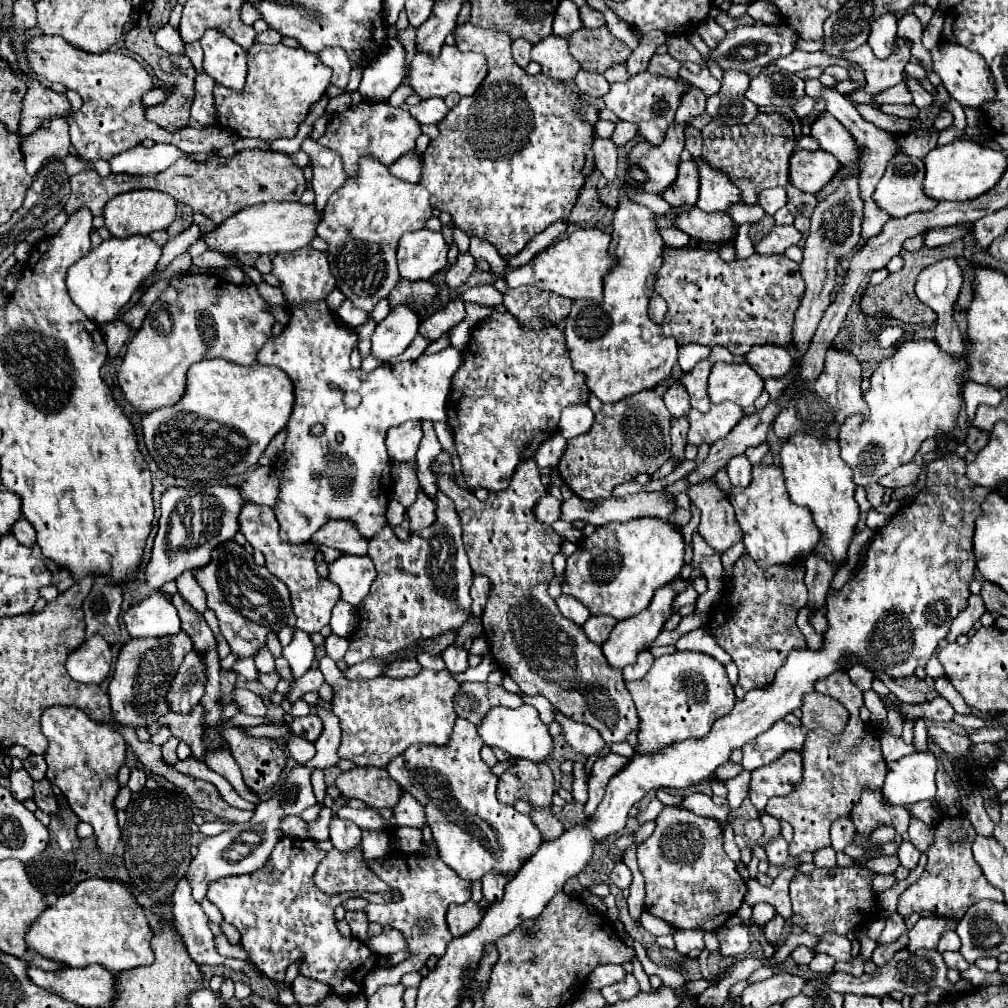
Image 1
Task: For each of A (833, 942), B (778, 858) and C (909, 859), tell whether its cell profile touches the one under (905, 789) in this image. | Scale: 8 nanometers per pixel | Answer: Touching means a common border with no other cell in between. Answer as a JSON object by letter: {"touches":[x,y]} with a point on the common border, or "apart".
{"A":"apart","B":"apart","C":"apart"}

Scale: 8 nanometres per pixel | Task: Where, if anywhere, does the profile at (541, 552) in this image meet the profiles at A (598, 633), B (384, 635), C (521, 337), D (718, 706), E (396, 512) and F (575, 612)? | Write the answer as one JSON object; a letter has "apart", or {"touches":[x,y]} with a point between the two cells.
{"A":{"touches":[588,637]},"B":{"touches":[461,528]},"C":{"touches":[512,476]},"D":{"touches":[633,703]},"E":"apart","F":{"touches":[565,616]}}

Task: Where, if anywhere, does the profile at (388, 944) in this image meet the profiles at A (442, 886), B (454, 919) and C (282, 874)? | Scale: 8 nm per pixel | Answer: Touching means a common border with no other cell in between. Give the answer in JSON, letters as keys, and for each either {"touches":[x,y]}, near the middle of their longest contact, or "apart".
{"A":{"touches":[404,936]},"B":"apart","C":{"touches":[371,949]}}

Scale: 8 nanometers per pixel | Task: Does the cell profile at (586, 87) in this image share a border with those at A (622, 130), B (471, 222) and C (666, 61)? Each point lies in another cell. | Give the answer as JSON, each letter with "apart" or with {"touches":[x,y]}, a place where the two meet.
{"A":"apart","B":{"touches":[576,90]},"C":"apart"}

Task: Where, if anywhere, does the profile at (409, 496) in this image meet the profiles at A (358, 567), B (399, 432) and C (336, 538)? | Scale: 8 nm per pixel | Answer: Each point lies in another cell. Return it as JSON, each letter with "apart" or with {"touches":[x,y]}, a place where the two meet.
{"A":"apart","B":{"touches":[402,461]},"C":"apart"}

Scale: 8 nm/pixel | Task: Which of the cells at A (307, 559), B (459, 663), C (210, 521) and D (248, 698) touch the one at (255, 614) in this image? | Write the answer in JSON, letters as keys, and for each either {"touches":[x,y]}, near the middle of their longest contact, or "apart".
{"A":{"touches":[283,583]},"B":"apart","C":{"touches":[212,553]},"D":"apart"}

